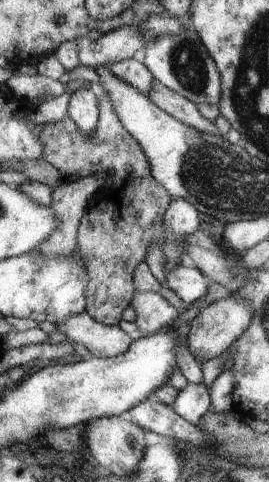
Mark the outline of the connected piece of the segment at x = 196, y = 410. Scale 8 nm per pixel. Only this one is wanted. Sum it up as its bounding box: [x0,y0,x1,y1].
[173,381,212,425]

